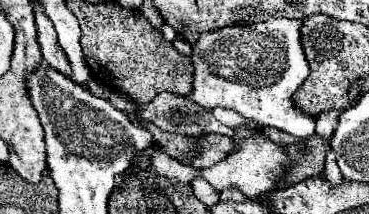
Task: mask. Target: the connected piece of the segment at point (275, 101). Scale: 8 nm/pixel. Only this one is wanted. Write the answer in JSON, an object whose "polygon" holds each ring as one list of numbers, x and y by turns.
{"polygon":[[269,18,269,22,261,24,249,24,249,26,227,26,215,32,201,34,199,42,193,48,191,62,195,66,195,80,193,80,193,92,191,98,201,104,203,108,211,110,215,106,231,108,239,112,241,116,255,120,261,126,273,126,279,130,285,130,287,134,305,140,315,134,315,116,299,110,295,102,291,100,293,94,301,88,305,78,309,76,309,62,305,58,303,46,301,46,301,26,303,20,299,18]]}

